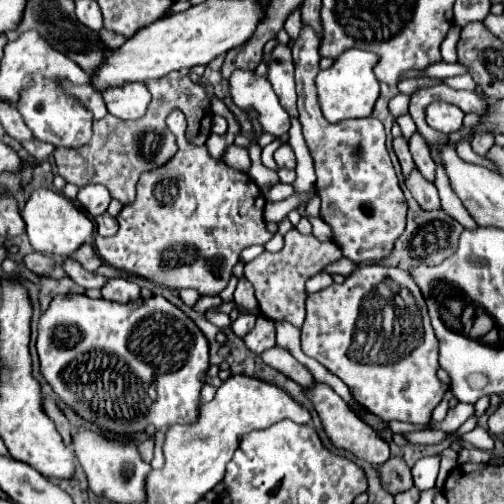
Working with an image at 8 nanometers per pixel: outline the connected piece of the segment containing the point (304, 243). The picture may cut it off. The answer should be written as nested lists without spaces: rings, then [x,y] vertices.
[[[292,228],[284,238],[284,248],[278,254],[262,252],[258,258],[254,258],[252,262],[246,264],[244,276],[254,286],[260,312],[266,318],[270,318],[274,322],[286,320],[294,326],[302,326],[304,316],[306,316],[306,312],[304,312],[304,300],[306,300],[304,284],[306,284],[306,280],[310,276],[322,272],[324,266],[328,266],[330,262],[334,262],[338,258],[340,258],[340,250],[336,250],[336,244],[320,242],[312,234],[302,236],[296,228]]]

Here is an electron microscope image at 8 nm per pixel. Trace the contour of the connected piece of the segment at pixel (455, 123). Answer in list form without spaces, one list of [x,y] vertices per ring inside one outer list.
[[[432,102],[426,108],[426,124],[442,134],[452,134],[462,128],[462,118],[464,112],[456,108],[454,104],[444,104],[444,102]]]

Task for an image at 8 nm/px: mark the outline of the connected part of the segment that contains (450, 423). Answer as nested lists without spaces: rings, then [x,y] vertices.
[[[458,402],[456,408],[450,408],[448,410],[448,416],[444,418],[444,422],[438,424],[438,428],[442,432],[456,432],[470,416],[474,414],[474,406],[472,404],[464,404],[464,402]]]

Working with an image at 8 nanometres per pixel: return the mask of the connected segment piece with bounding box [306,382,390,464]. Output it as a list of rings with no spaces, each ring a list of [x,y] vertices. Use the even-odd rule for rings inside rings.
[[[316,382],[316,384],[312,386],[312,390],[306,390],[306,396],[310,398],[314,410],[318,412],[326,436],[330,438],[330,442],[332,442],[336,448],[342,448],[342,450],[346,450],[346,452],[352,452],[356,458],[366,460],[366,462],[370,462],[370,464],[384,464],[384,462],[390,458],[390,448],[388,448],[388,444],[386,444],[366,422],[362,422],[362,420],[352,412],[352,408],[350,408],[328,384]]]

